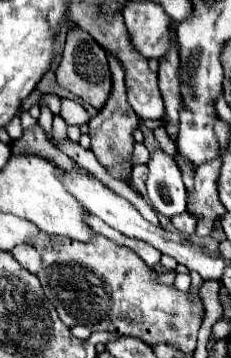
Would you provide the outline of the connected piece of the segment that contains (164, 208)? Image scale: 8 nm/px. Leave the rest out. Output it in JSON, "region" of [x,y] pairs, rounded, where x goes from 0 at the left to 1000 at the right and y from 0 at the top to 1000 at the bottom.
{"region":[[[688,413],[654,430],[636,464],[645,464],[645,492],[628,514],[636,514],[636,553],[654,575],[723,609],[801,592],[810,531],[792,520],[766,453]]]}

